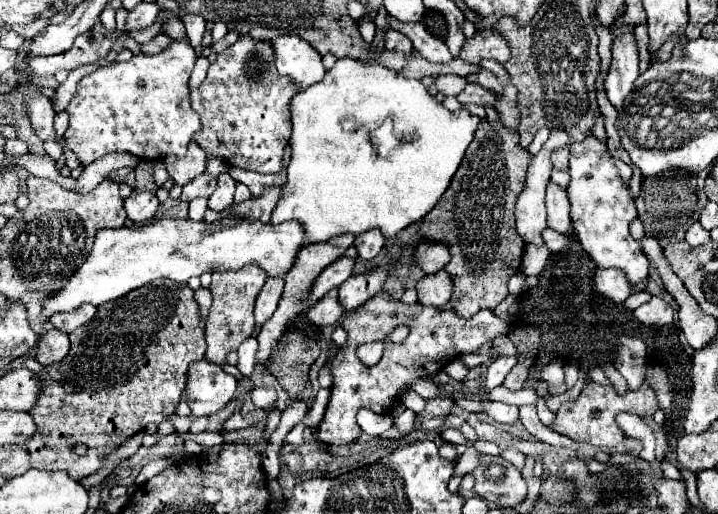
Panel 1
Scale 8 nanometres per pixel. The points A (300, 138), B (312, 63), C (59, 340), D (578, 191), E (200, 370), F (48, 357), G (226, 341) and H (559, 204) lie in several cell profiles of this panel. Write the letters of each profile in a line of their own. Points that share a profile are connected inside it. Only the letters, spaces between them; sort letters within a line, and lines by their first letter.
A
B
C F
D
E
G
H

